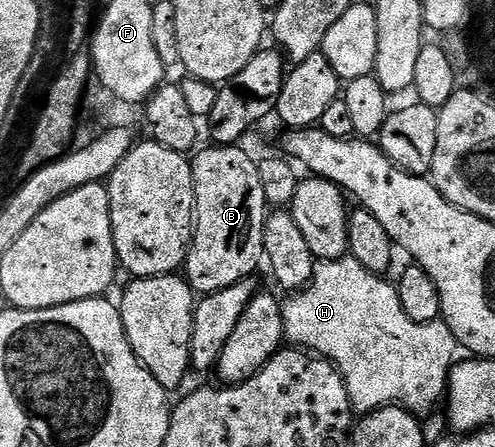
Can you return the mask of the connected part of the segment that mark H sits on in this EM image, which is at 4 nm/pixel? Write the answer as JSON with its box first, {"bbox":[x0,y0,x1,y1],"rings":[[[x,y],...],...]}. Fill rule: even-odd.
{"bbox":[281,257,459,417],"rings":[[[346,257],[344,259],[322,259],[314,262],[313,276],[311,277],[309,286],[304,291],[290,294],[282,302],[281,330],[286,344],[292,345],[297,349],[304,349],[315,355],[320,355],[321,358],[329,360],[336,367],[337,372],[341,374],[345,382],[347,397],[351,401],[353,410],[361,417],[368,415],[370,411],[379,411],[383,407],[394,405],[403,408],[404,411],[411,411],[418,417],[428,416],[436,408],[433,406],[440,399],[442,402],[443,396],[446,394],[449,386],[449,373],[453,370],[453,364],[455,362],[455,356],[453,354],[459,351],[458,341],[444,321],[435,323],[416,323],[415,321],[411,321],[411,317],[407,317],[407,313],[403,313],[403,305],[399,305],[399,293],[396,286],[392,282],[388,283],[385,277],[382,277],[378,272],[363,269],[363,265],[359,265],[359,261],[355,261],[352,257]]]}

